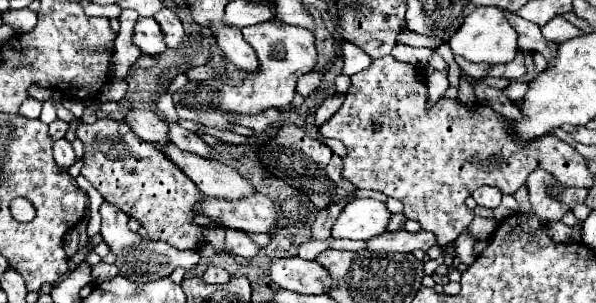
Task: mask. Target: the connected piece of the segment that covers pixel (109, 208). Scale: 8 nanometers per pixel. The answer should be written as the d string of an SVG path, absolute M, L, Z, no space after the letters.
M104 201L102 207L100 207L100 215L102 215L100 235L110 245L110 251L116 253L116 265L120 267L120 273L124 277L130 277L134 281L154 281L154 279L160 279L160 277L168 277L176 267L192 269L200 261L198 251L178 251L164 241L156 241L156 243L142 241L140 235L136 235L128 229L126 213L120 211L118 207L114 207L112 203Z

